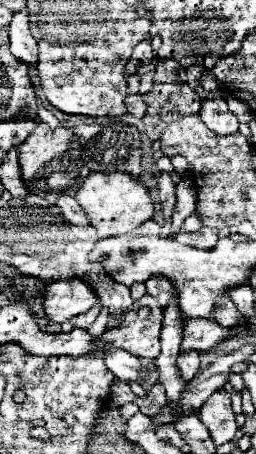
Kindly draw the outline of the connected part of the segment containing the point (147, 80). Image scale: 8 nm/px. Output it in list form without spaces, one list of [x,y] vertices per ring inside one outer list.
[[[142,64],[142,68],[140,68],[140,80],[142,80],[140,92],[142,94],[150,92],[152,86],[154,86],[154,66],[152,64]]]

